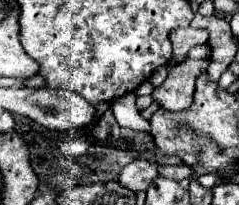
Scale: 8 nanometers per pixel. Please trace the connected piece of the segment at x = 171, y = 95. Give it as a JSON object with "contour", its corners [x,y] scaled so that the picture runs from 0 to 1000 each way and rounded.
{"contour":[[[787,283],[787,302],[762,302],[745,322],[728,322],[703,351],[678,420],[636,439],[644,498],[661,498],[669,527],[711,537],[711,546],[753,546],[753,537],[795,527],[803,468],[812,468],[820,371],[845,341],[862,341],[870,312],[879,312],[879,293],[803,293],[803,283]]]}

